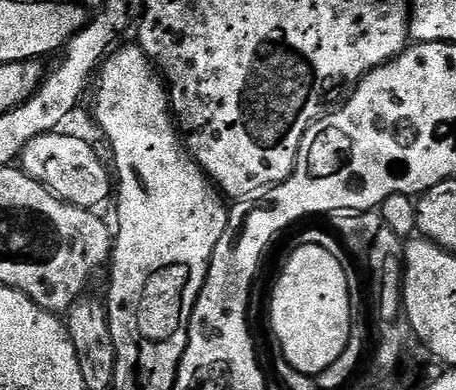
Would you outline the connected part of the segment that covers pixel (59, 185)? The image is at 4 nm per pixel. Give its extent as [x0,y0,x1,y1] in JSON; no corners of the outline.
[18,132,114,208]

